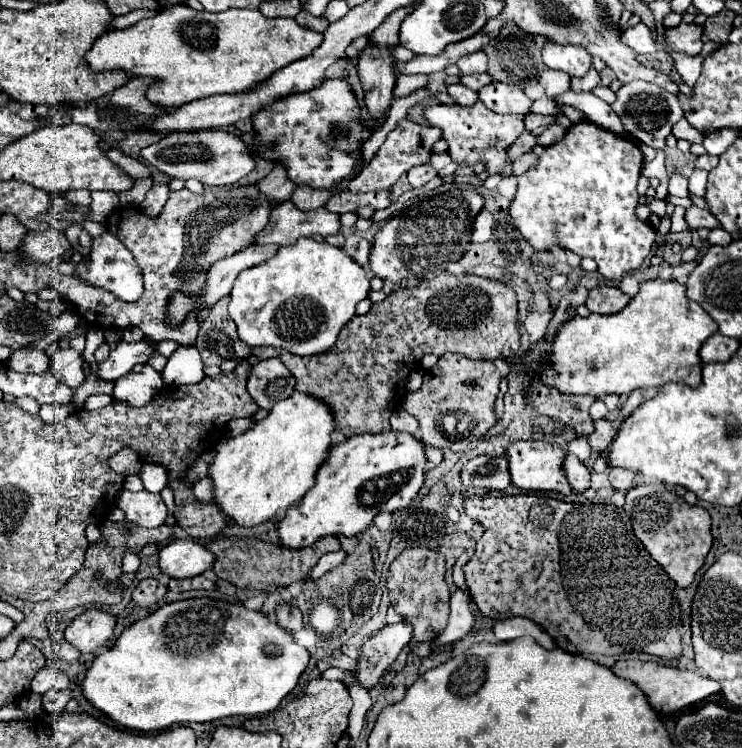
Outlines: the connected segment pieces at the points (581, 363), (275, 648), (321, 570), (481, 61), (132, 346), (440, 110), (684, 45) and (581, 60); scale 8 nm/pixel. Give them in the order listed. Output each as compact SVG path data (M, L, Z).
M650 279L640 285L636 297L630 299L626 309L614 315L594 315L588 317L576 315L570 319L556 335L552 343L540 341L538 347L530 351L532 355L532 369L526 371L540 373L540 379L550 387L556 387L564 393L574 395L610 395L610 393L630 393L640 387L662 387L666 383L684 383L690 387L698 387L702 381L702 359L700 347L702 343L718 331L714 319L698 305L696 301L686 297L686 287L674 279Z
M186 599L186 601L176 601L176 603L168 603L162 605L160 609L156 609L154 613L150 613L144 621L136 621L132 623L114 643L112 649L100 653L92 667L86 671L86 677L82 681L82 693L84 697L98 707L100 711L104 711L108 717L112 717L116 723L120 723L122 727L128 729L136 729L136 731L160 731L166 729L168 725L174 723L190 723L190 721L198 721L198 723L206 723L206 721L214 721L214 719L222 719L222 717L232 717L232 715L264 715L274 711L280 701L298 685L300 675L304 673L304 669L310 663L310 653L306 647L296 645L292 631L284 629L282 625L278 625L276 621L272 621L266 613L262 611L250 611L240 603L226 603L226 601L216 601L216 599Z
M338 551L338 553L326 553L326 555L316 563L316 567L308 573L308 579L310 579L310 581L320 579L326 571L332 571L334 567L338 567L338 565L344 561L344 557L346 557L344 551Z
M478 51L478 53L472 53L472 55L466 55L466 57L460 57L456 67L460 69L462 75L472 75L472 73L486 73L488 71L488 59L486 59L486 53L484 51Z
M142 339L138 343L126 343L126 341L120 341L116 347L112 347L110 355L106 361L98 363L98 369L96 369L96 377L100 381L118 381L122 375L130 373L132 367L136 363L146 363L148 357L154 353L152 349L152 343Z
M476 101L472 107L434 105L434 107L424 109L424 115L430 121L430 125L442 129L442 139L448 141L448 151L450 151L452 159L468 161L470 165L484 159L484 161L488 161L490 173L504 171L504 167L506 167L504 175L512 173L512 165L506 163L504 151L524 131L524 121L522 121L524 117L522 115L494 113L494 111L486 109L486 105L482 105L482 101Z
M680 23L678 27L664 29L664 41L670 51L700 55L702 51L702 27L694 23Z
M548 41L542 49L542 59L548 69L566 71L570 77L582 77L592 67L590 53L578 45L558 45Z

